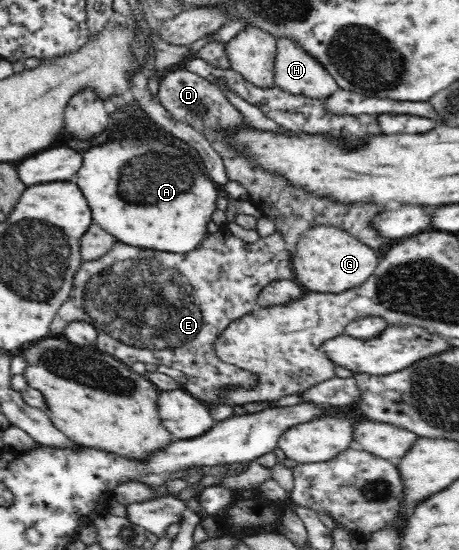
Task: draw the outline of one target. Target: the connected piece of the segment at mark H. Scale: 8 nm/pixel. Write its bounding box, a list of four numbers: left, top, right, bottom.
[275,36,339,98]

